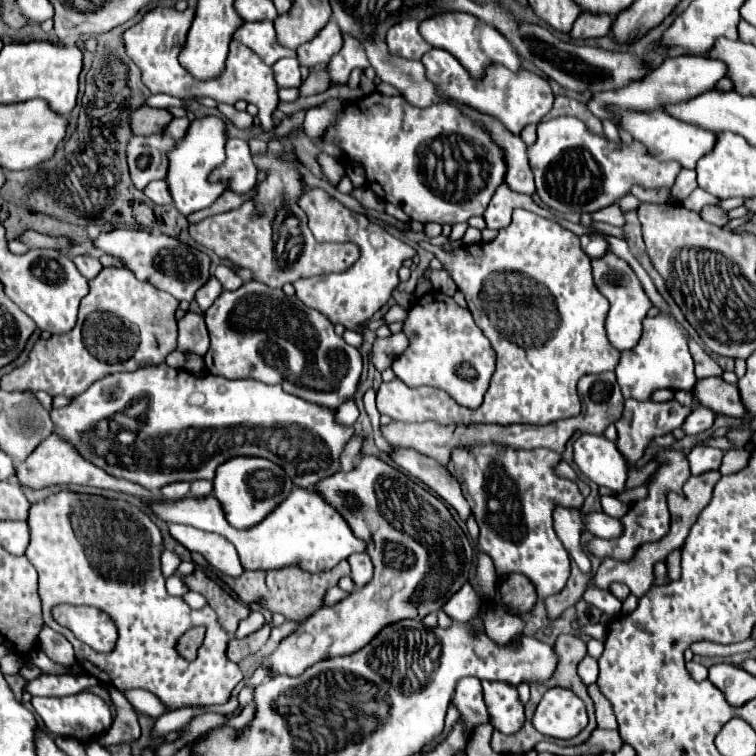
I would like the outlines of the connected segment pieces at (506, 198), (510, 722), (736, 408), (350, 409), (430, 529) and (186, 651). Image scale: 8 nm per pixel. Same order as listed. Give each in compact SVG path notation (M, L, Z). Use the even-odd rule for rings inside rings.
M500 184L484 212L484 220L488 228L506 228L510 224L510 214L514 208L524 208L530 210L538 216L546 216L546 218L556 218L550 210L540 208L538 204L534 204L534 200L526 194L518 194L512 192L506 184Z
M482 682L484 700L490 714L490 724L502 734L518 732L524 722L524 704L518 698L518 688L508 682Z
M704 378L696 382L696 396L702 406L710 406L716 414L744 418L746 408L736 384L728 384L722 378Z
M354 400L350 402L344 402L344 406L336 412L336 422L342 424L342 426L352 426L358 418L358 408L354 404Z
M364 456L350 472L336 472L328 476L326 480L316 484L316 490L332 506L338 506L338 510L342 510L346 522L350 522L350 528L354 528L360 538L366 538L368 556L374 562L374 578L338 604L316 610L296 628L296 632L292 632L278 644L278 648L268 656L268 666L272 668L272 672L290 676L302 674L314 662L334 656L346 656L360 650L362 646L366 646L366 642L370 642L370 638L374 638L374 634L378 634L378 630L382 630L382 626L388 626L390 622L398 622L402 618L422 620L426 614L438 612L446 604L446 600L468 582L474 558L468 536L456 524L444 502L376 456Z
M192 628L184 636L180 636L180 640L176 644L176 650L184 660L190 662L190 660L196 658L196 652L198 652L202 640L204 640L204 628Z

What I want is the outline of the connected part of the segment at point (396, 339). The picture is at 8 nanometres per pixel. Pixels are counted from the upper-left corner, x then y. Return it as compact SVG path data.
M404 332L400 334L392 334L390 338L378 338L374 342L374 348L372 348L372 362L376 366L376 370L384 372L392 366L392 362L408 348L408 338Z

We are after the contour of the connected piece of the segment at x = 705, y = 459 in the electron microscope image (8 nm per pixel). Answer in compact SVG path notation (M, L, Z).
M694 446L694 448L686 454L688 464L690 464L690 474L692 474L692 476L700 476L700 474L704 474L704 472L718 470L722 456L724 456L724 452L718 450L718 448Z

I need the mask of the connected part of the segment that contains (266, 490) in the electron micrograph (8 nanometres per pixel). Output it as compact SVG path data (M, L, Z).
M236 456L226 460L218 466L214 478L214 496L220 502L226 520L238 530L248 530L262 522L282 500L288 498L292 488L294 484L286 484L286 472L278 464L252 456Z

